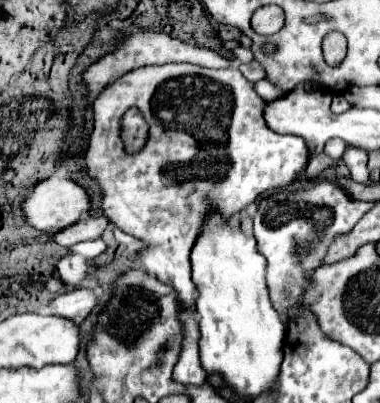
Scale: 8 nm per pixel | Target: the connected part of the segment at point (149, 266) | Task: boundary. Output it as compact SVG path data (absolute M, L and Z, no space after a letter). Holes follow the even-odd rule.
M163 64L131 70L109 84L93 104L95 128L85 156L88 174L103 188L103 214L123 232L149 244L149 248L139 254L137 264L177 292L183 324L183 346L173 368L173 378L179 384L201 386L205 382L205 374L199 364L199 326L189 254L207 214L215 210L223 216L223 220L229 220L233 214L255 202L263 192L291 186L307 166L307 144L303 138L273 132L263 118L265 104L267 102L255 94L253 82L243 78L237 68L211 70L195 64ZM129 108L137 108L149 124L147 142L137 154L127 154L121 140L121 118Z

